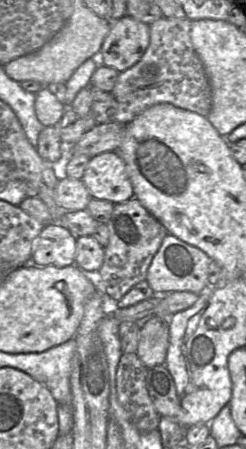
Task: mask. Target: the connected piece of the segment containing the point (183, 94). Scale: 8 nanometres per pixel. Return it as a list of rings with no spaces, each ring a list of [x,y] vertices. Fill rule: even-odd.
[[[162,17],[149,25],[150,41],[141,59],[119,72],[110,92],[113,122],[128,124],[147,108],[169,103],[207,117],[211,110],[211,86],[190,38],[192,21],[188,18]]]

